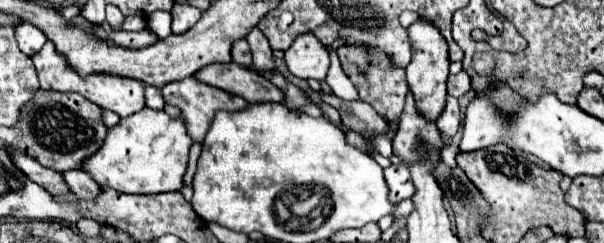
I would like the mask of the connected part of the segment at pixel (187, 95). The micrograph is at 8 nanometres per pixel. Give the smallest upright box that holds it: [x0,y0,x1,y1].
[161,75,247,143]

